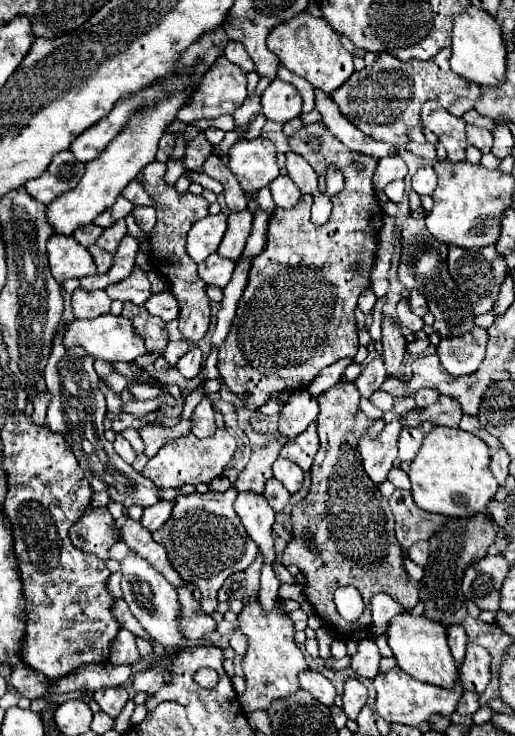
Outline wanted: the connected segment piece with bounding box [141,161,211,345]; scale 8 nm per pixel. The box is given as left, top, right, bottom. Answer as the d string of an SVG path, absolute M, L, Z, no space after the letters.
M153 161L143 169L141 185L149 193L149 197L155 201L153 207L157 211L157 225L155 225L153 233L149 233L149 243L151 243L149 255L151 255L155 271L161 273L163 277L167 277L167 281L171 283L169 291L175 295L175 299L179 303L179 331L181 331L183 339L191 345L197 345L207 333L209 319L211 319L211 303L205 293L207 285L197 275L197 265L185 251L185 241L187 241L187 233L193 227L193 223L209 215L209 201L205 197L193 195L189 191L179 193L175 189L175 185L165 183L165 171L167 171L167 163L159 163L159 161Z

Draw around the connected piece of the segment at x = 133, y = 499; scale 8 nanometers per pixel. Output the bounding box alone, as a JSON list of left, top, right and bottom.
[45,329,159,507]

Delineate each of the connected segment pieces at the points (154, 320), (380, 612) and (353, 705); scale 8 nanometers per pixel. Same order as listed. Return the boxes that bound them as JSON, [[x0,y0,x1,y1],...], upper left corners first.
[[123,303,167,351],[370,592,406,636],[343,677,367,719]]

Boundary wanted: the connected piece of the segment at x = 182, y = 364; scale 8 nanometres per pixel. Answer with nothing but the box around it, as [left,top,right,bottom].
[177,347,203,379]

